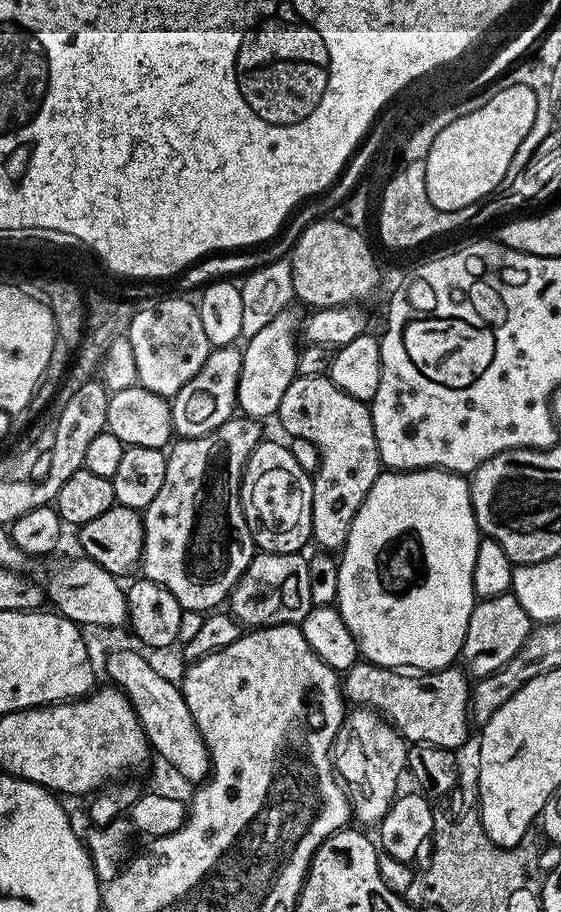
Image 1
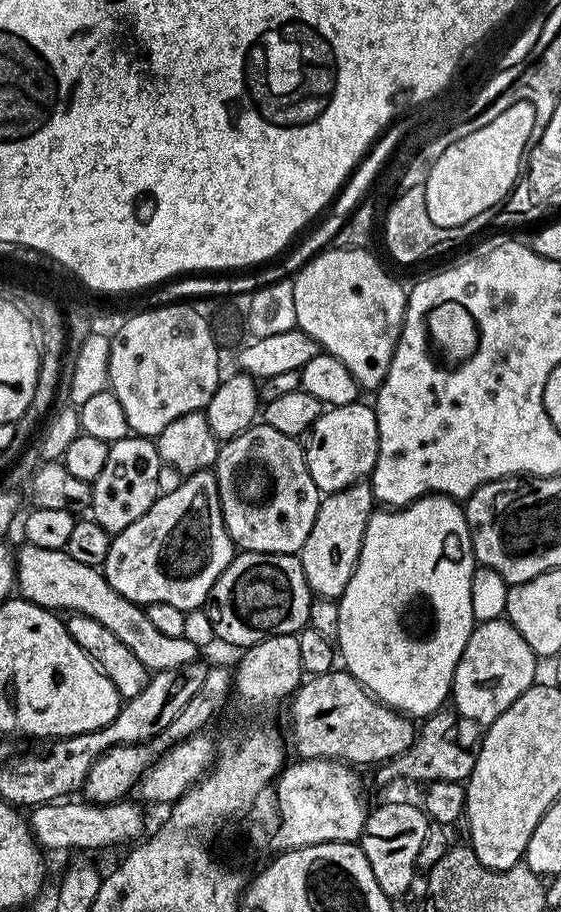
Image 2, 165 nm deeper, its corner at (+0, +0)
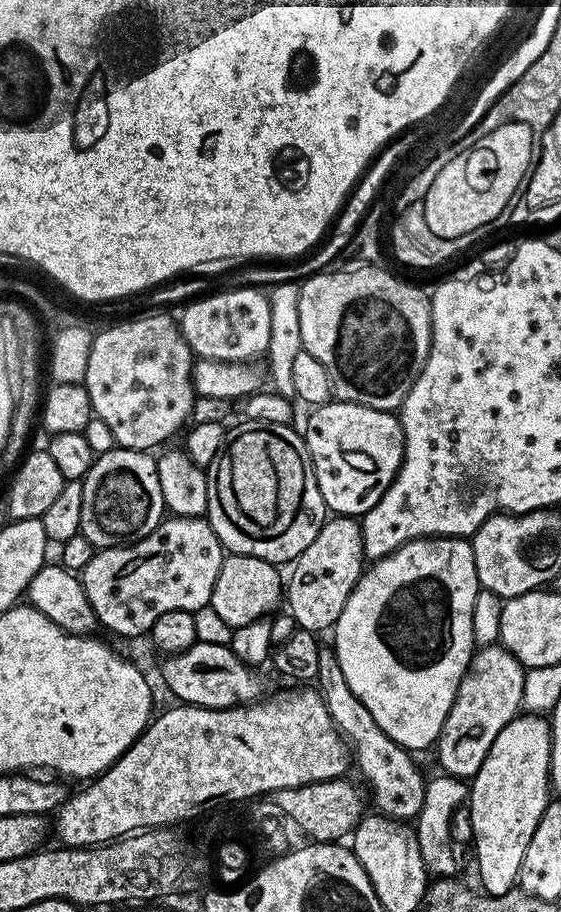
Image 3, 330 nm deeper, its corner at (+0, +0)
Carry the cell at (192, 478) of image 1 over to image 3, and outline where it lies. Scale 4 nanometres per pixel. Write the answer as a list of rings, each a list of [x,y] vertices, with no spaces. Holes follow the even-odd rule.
[[[172,516],[160,521],[149,536],[125,544],[123,548],[102,548],[93,551],[90,562],[82,569],[82,583],[86,598],[94,610],[99,627],[109,628],[116,636],[140,636],[151,633],[154,622],[170,610],[197,612],[212,602],[214,582],[222,566],[226,549],[214,534],[207,519],[198,516]]]

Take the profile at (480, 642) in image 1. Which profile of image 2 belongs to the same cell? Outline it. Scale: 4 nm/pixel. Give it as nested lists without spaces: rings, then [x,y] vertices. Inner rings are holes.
[[[501,618],[477,623],[466,642],[466,650],[462,650],[462,658],[458,658],[458,666],[454,670],[450,700],[451,703],[456,703],[455,711],[463,719],[474,721],[477,726],[494,723],[526,689],[532,687],[537,679],[536,663],[538,663],[536,652],[530,650],[530,646],[526,646],[526,638],[522,638],[522,634],[514,630],[509,620]]]

